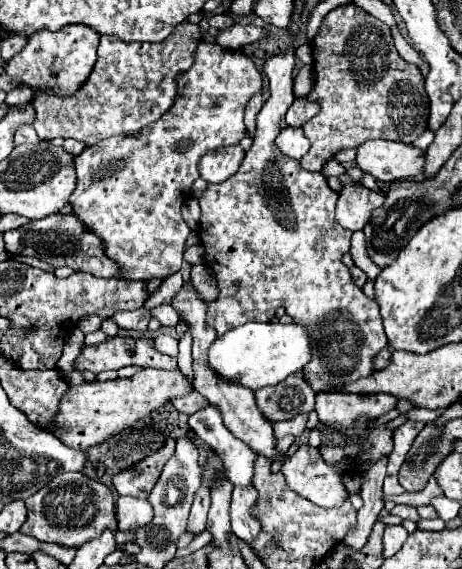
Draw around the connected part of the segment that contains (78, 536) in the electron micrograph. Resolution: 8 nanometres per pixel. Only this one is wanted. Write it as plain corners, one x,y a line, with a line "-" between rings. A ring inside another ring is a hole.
81,472
59,474
49,482
49,486
29,496
25,504
29,508
29,516
27,516
27,522
21,526
21,532
37,538
39,542
79,548
81,544
101,536
103,530
117,532
117,518
113,512
115,500
111,490
101,482
87,478

